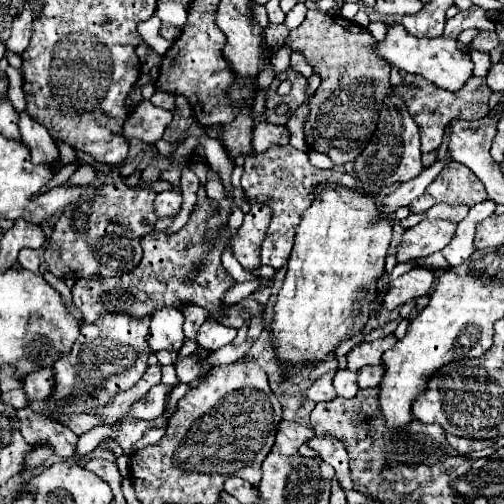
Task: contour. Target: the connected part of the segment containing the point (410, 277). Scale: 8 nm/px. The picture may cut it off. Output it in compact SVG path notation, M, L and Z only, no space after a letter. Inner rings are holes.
M413 267L411 271L403 273L389 285L389 291L385 293L385 307L391 311L409 299L429 293L431 283L433 283L433 273L429 269Z

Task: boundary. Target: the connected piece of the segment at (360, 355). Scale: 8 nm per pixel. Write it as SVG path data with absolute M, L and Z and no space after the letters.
M395 335L381 337L371 343L361 343L347 353L347 369L359 371L365 365L381 365L381 355L397 343Z

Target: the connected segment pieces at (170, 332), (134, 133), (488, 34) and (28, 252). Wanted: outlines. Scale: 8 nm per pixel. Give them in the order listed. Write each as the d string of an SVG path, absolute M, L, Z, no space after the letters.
M163 307L155 311L147 335L147 343L151 351L179 351L183 347L185 335L183 335L183 323L185 317L179 309Z
M141 101L137 109L127 117L123 125L123 135L127 139L135 137L145 143L155 143L163 137L163 131L171 123L173 113L161 107L155 107L151 101Z
M487 29L479 31L479 35L469 43L469 51L479 49L479 51L483 51L483 53L489 53L489 51L495 49L495 47L499 47L497 31L487 31Z
M25 249L19 253L19 265L33 273L39 273L39 255L33 249Z

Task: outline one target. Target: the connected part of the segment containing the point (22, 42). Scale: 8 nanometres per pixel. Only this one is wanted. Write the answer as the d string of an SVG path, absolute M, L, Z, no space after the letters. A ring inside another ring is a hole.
M25 7L21 11L21 15L13 21L13 31L11 31L11 37L5 41L7 43L7 51L15 53L15 55L21 55L27 45L29 45L29 37L31 37L31 21L33 21L33 13L35 13L35 7Z

